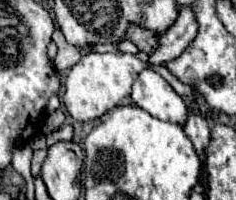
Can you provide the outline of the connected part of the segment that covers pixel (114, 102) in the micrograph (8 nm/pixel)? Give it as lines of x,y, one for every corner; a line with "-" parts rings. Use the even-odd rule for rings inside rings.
88,52
80,58
78,64
72,66
68,78
66,78
66,92
64,92
64,106
66,112
78,120
96,120
104,112
108,112
114,106
120,106
126,98
130,98
132,92
132,82
136,76
146,68
142,60
138,60
134,54
124,54
124,52
110,52
110,54
96,54

